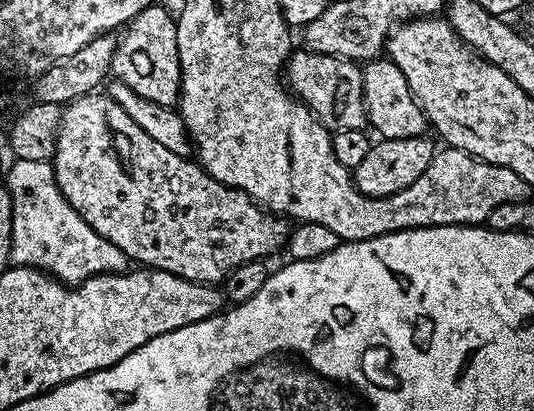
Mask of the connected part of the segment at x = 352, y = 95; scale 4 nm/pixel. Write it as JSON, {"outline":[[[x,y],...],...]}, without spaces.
{"outline":[[[304,48],[294,49],[283,71],[287,86],[301,103],[318,118],[330,132],[338,130],[365,130],[365,93],[363,92],[363,70],[348,58],[336,58],[317,54]]]}

